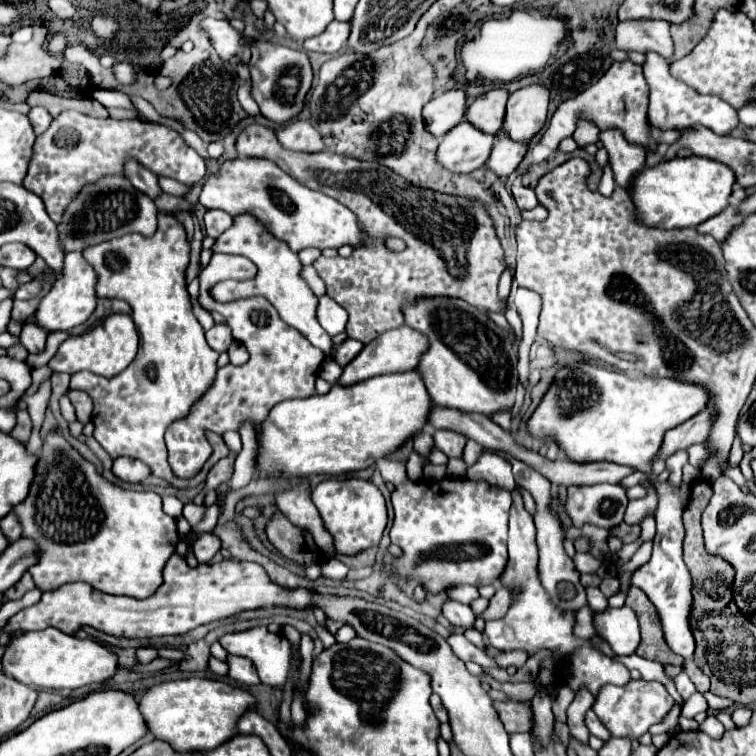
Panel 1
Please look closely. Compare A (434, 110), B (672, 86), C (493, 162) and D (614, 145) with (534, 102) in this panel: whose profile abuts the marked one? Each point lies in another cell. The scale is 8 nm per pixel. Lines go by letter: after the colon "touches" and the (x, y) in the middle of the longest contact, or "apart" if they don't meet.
A: apart
B: apart
C: touches (512, 139)
D: apart

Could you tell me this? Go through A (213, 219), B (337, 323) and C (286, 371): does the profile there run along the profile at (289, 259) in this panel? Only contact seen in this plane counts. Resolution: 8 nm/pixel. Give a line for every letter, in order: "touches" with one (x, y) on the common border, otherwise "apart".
A: touches (226, 229)
B: touches (318, 321)
C: touches (259, 295)

